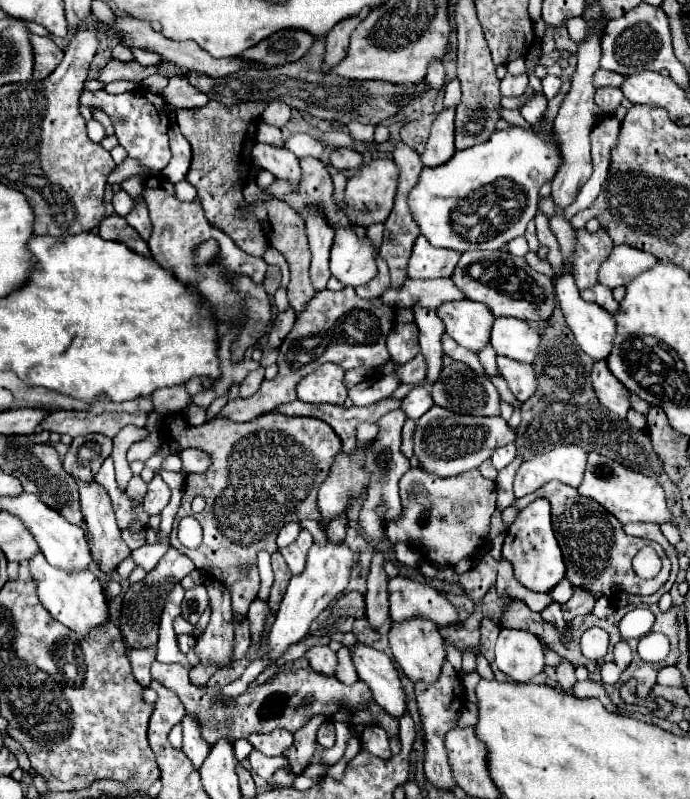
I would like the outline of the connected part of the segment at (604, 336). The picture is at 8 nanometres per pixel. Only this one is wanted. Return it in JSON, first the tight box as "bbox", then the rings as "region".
{"bbox":[554,271,614,359],"region":[[[564,271],[562,275],[558,275],[554,279],[554,291],[556,291],[556,303],[562,309],[566,325],[574,333],[580,349],[584,353],[588,353],[592,359],[606,359],[610,355],[610,347],[612,347],[612,341],[614,341],[614,317],[606,309],[598,307],[596,303],[584,301],[580,297],[578,287],[576,287],[576,283],[574,283],[574,279],[568,271]]]}

